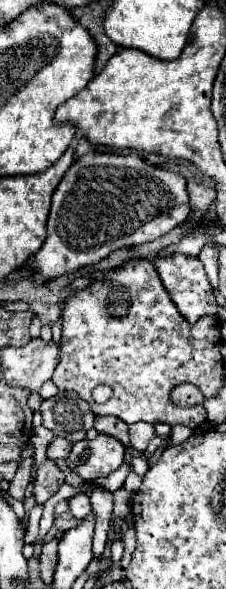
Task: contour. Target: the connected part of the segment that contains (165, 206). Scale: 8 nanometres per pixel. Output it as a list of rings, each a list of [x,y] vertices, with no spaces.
[[[88,151],[84,157],[74,161],[74,165],[66,171],[58,189],[54,191],[52,209],[48,217],[48,237],[34,255],[34,259],[30,259],[28,267],[40,273],[44,279],[56,279],[74,273],[80,267],[98,263],[114,249],[134,247],[154,241],[166,235],[170,229],[184,225],[190,219],[190,215],[192,215],[192,207],[190,207],[184,175],[150,165],[136,153],[118,155],[118,153]]]

